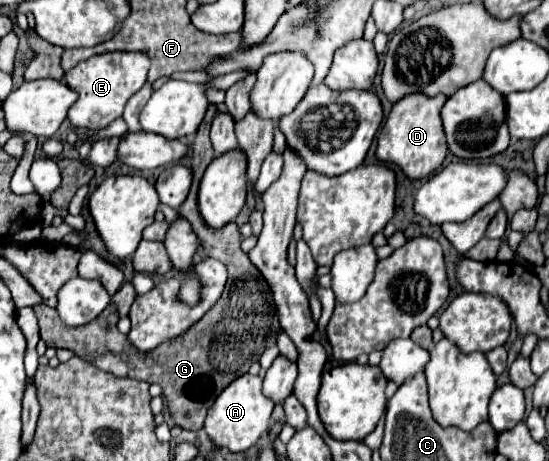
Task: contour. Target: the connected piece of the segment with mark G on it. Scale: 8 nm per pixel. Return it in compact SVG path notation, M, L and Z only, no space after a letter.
M209 105L207 115L195 135L193 157L189 165L193 169L193 185L191 185L189 197L179 207L179 213L193 225L193 231L203 243L205 255L219 259L229 269L229 279L221 299L201 317L201 321L197 321L181 337L173 337L173 341L165 341L165 345L159 345L149 353L137 353L137 349L129 345L127 335L119 333L117 329L119 315L113 303L97 319L81 327L65 327L57 311L51 307L41 307L41 311L35 311L41 327L41 339L47 343L47 347L71 349L77 357L83 357L85 361L97 365L99 369L119 377L133 377L139 381L159 383L163 387L163 395L169 399L171 421L189 431L199 431L203 427L207 409L213 405L217 395L233 379L247 373L251 363L257 361L261 353L275 343L275 337L277 337L275 329L279 327L277 311L269 295L267 283L261 277L247 277L243 281L243 271L257 271L257 269L249 261L247 253L241 251L239 227L235 223L229 223L221 229L209 229L201 221L201 215L197 211L197 189L207 165L215 157L209 141L209 125L215 111L217 109Z

